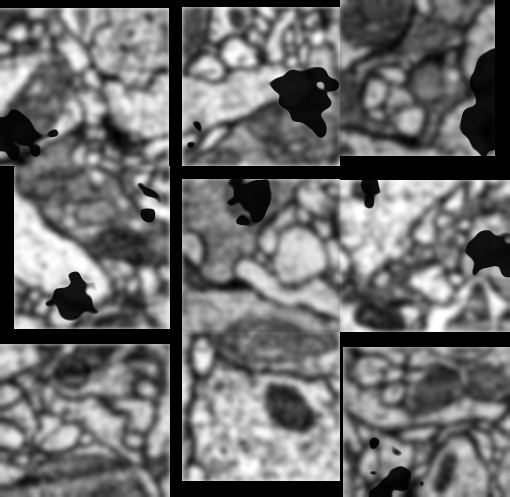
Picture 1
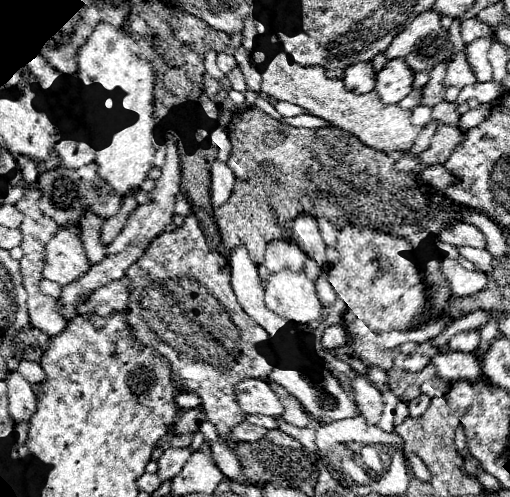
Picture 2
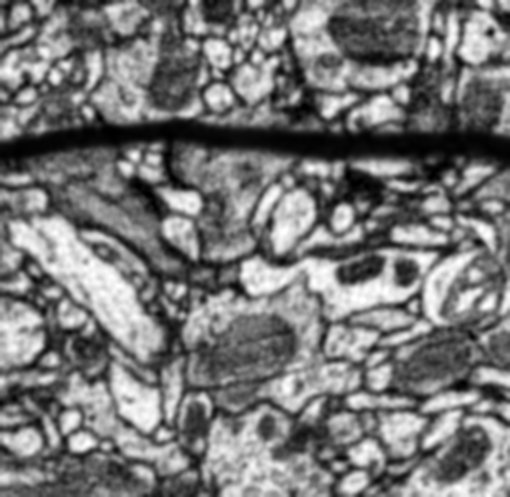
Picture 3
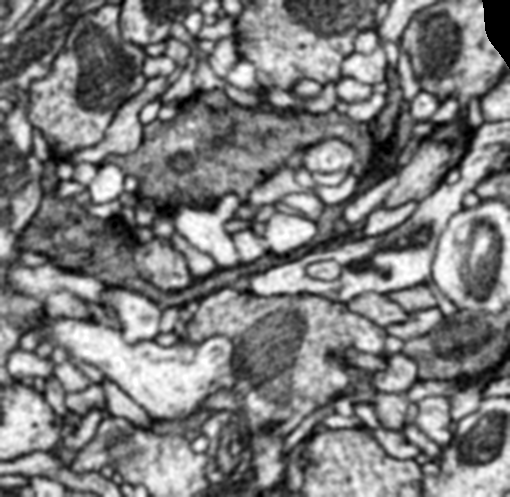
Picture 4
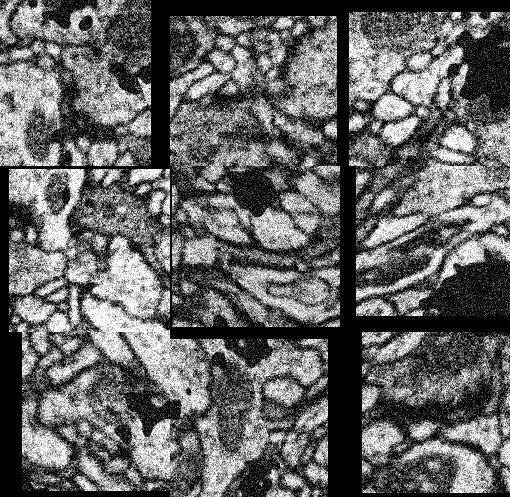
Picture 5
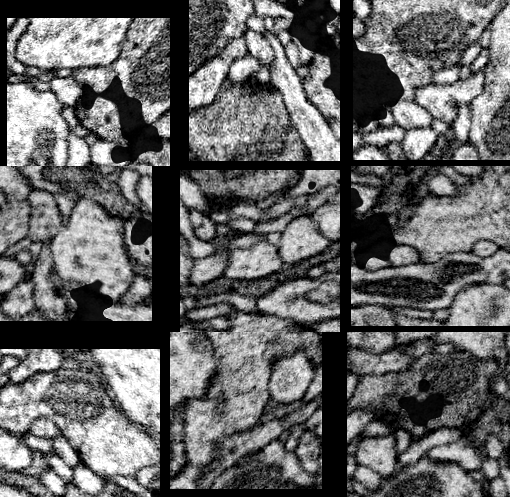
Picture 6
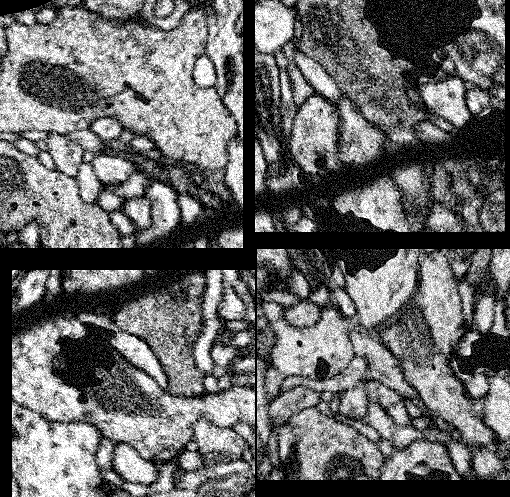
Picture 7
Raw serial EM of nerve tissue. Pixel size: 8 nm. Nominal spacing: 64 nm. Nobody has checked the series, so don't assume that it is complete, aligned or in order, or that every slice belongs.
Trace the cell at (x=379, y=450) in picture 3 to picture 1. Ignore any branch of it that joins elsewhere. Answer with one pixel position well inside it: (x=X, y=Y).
(x=368, y=463)

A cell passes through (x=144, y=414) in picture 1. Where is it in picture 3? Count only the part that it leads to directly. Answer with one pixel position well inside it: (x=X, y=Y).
(x=143, y=406)

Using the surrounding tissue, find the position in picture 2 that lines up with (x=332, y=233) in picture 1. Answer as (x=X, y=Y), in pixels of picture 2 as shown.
(x=332, y=311)

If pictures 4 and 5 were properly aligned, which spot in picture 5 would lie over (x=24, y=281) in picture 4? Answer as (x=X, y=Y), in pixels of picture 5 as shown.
(x=57, y=245)

